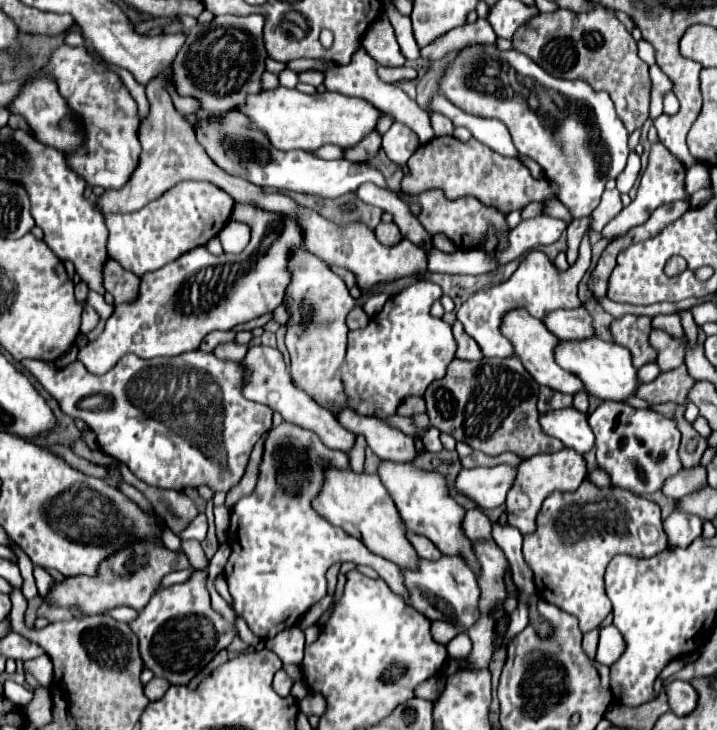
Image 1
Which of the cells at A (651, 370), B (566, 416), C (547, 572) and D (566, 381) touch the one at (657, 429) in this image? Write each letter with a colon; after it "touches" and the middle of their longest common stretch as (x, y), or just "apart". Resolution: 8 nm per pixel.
A: apart
B: touches (591, 429)
C: touches (628, 490)
D: apart

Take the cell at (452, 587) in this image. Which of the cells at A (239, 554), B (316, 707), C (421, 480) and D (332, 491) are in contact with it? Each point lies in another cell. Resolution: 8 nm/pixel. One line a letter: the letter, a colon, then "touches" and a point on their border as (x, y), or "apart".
A: touches (403, 582)
B: apart
C: touches (461, 558)
D: touches (409, 567)

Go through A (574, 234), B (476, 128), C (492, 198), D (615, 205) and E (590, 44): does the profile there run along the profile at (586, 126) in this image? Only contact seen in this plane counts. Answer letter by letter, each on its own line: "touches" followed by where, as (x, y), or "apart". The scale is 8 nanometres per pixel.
A: touches (582, 217)
B: touches (483, 117)
C: touches (556, 183)
D: touches (599, 202)
E: touches (576, 79)

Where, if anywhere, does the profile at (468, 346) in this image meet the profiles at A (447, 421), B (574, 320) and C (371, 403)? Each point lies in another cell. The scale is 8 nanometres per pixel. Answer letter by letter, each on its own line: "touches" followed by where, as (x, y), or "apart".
A: touches (469, 359)
B: apart
C: touches (455, 340)

